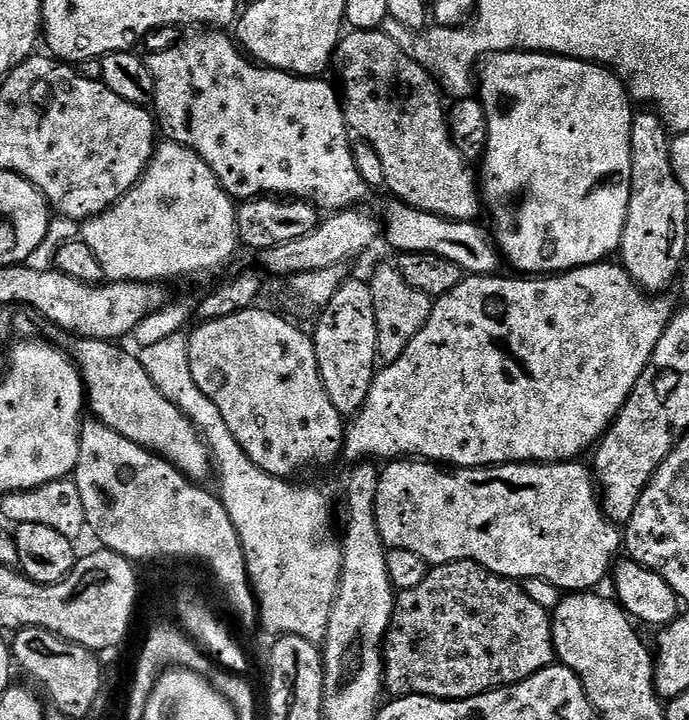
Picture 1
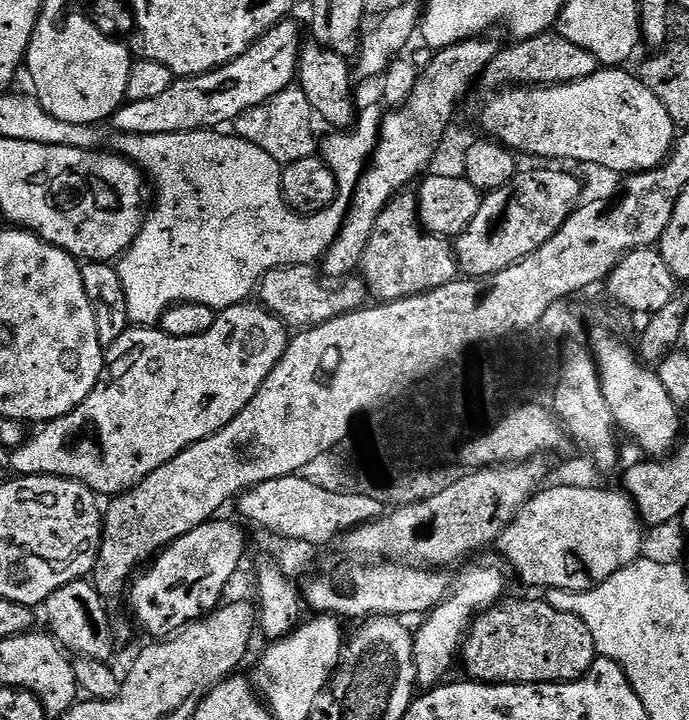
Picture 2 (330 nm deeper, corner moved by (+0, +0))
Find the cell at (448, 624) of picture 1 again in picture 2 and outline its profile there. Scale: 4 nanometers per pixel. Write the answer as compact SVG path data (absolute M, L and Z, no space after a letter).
M508 598L496 604L495 607L481 611L476 616L463 641L462 660L463 658L465 670L472 675L469 677L476 682L485 684L563 684L579 680L580 677L586 675L590 670L590 666L597 660L598 653L594 642L594 634L590 634L590 626L586 626L586 622L582 622L582 618L578 618L573 612L563 612L555 603L547 604L544 600L509 600Z

